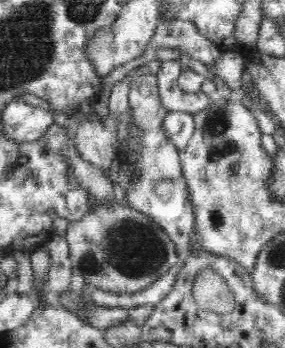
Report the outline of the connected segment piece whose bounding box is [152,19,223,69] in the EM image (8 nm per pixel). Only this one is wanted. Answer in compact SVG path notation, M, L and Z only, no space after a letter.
M179 19L172 23L160 22L152 36L152 44L157 48L178 48L182 52L182 62L201 62L208 69L218 62L223 53L223 48L204 38L196 25Z

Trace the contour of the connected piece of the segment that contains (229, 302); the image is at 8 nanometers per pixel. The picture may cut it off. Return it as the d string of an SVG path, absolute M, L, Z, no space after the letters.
M214 269L200 271L195 276L191 291L200 309L224 314L232 312L236 306L232 289L226 279Z

